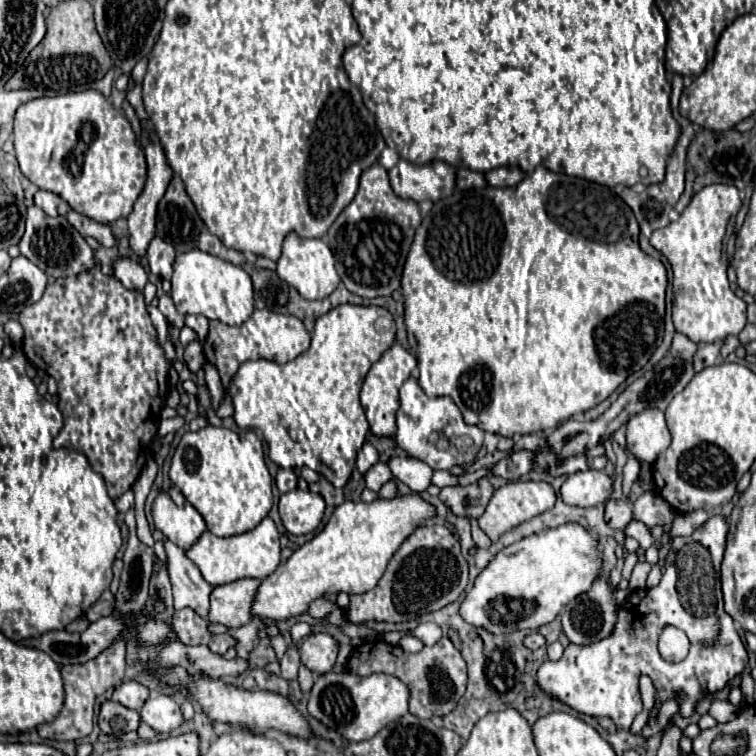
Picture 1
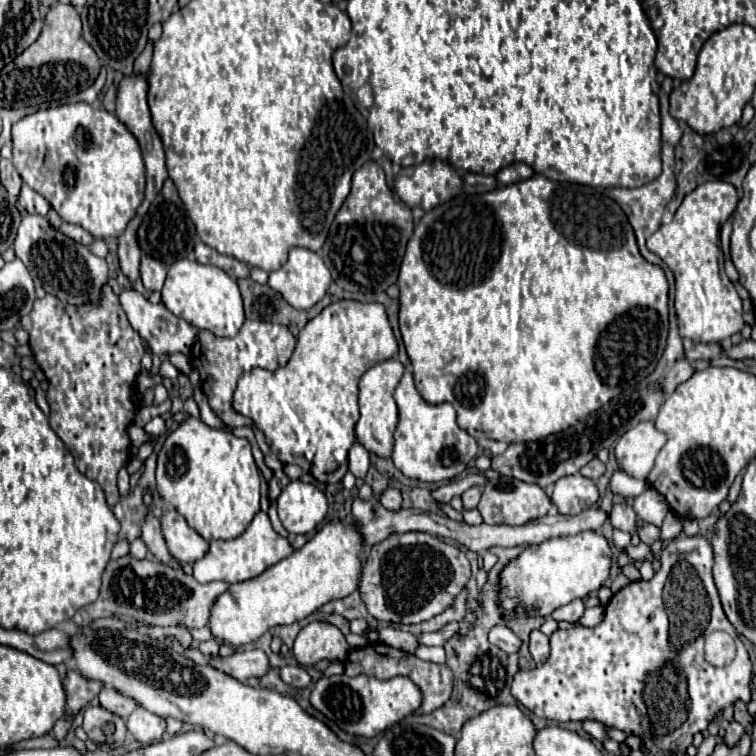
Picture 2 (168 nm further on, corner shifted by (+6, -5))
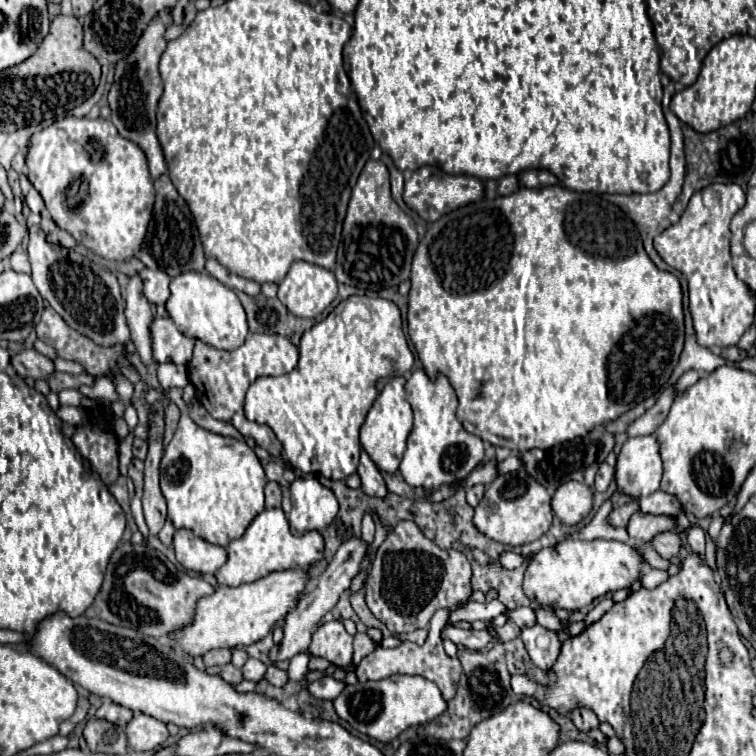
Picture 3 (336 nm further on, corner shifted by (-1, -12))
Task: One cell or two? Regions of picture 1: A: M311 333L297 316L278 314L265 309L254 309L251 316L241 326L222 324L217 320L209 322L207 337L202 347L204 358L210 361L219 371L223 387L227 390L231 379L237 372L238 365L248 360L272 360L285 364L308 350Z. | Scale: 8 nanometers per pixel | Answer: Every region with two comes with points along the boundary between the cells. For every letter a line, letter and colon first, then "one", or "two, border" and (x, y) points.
A: one

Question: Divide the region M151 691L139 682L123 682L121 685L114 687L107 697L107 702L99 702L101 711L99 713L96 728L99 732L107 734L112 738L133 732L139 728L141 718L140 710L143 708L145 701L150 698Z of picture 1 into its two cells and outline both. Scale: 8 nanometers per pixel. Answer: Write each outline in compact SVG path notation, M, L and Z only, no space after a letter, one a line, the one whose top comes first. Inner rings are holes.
M123 682L121 685L114 687L110 692L112 700L122 704L124 708L140 711L145 701L150 698L151 691L139 682Z
M107 697L107 702L99 702L98 706L101 711L96 728L112 738L137 730L142 722L140 711L124 708L122 704L114 702L111 697Z

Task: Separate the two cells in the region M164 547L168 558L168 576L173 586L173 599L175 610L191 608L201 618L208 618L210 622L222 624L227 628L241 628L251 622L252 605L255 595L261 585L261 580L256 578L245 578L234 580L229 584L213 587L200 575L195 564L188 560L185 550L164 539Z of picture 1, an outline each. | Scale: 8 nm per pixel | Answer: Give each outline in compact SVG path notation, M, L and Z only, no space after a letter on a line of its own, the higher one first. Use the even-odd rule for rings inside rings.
M166 539L164 547L168 558L168 576L173 586L175 610L188 607L201 618L208 618L213 586L204 580L199 569L188 560L183 548Z
M245 578L212 588L208 619L227 628L241 628L251 622L252 605L261 580Z

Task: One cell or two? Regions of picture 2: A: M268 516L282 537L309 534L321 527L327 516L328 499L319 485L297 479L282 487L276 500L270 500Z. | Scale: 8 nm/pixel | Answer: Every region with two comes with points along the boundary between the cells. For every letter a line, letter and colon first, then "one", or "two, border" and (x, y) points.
A: two, border (276, 500), (277, 516), (284, 529), (291, 536)

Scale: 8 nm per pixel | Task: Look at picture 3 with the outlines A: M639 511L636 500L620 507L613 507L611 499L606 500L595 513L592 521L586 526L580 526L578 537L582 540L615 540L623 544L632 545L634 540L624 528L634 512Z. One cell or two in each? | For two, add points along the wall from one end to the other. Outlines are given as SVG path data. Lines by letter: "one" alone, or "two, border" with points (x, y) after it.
A: two, border (613, 507), (608, 512), (606, 521), (614, 527), (623, 528)

